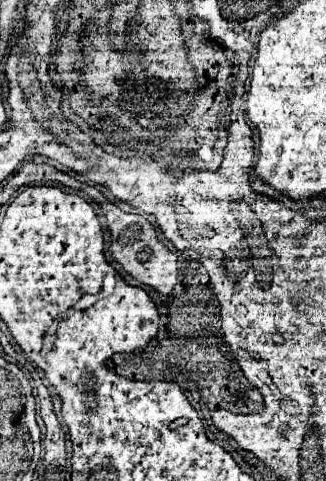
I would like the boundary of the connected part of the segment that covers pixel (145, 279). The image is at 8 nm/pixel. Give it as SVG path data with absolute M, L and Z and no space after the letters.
M48 167L48 181L56 181L64 187L72 187L72 189L80 189L80 191L86 191L96 203L102 205L102 213L108 221L108 231L110 231L110 241L112 243L118 243L118 245L108 245L108 251L112 253L114 261L120 263L124 267L124 271L134 277L136 281L140 281L142 285L148 285L152 289L156 289L160 295L168 295L172 291L172 287L176 285L176 277L178 277L178 259L176 255L172 255L164 243L160 243L160 239L156 237L156 231L154 227L146 221L146 217L142 215L130 215L130 213L124 213L120 207L116 207L114 203L108 203L102 193L98 191L98 187L92 187L92 185L84 185L80 181L76 181L74 177L66 175L66 173L60 173L54 169L52 173L52 167Z

